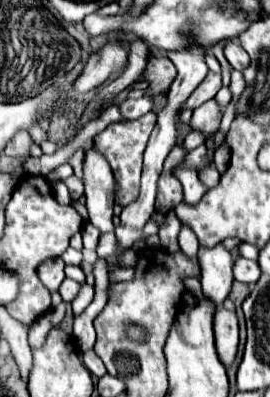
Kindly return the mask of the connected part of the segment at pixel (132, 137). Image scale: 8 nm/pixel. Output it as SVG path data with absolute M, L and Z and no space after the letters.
M148 112L142 118L132 120L132 122L110 124L104 132L100 132L94 138L94 150L98 150L108 160L110 168L114 170L114 178L116 178L116 204L120 204L120 206L128 206L140 194L142 154L144 154L144 148L148 144L148 138L150 138L150 132L154 130L154 126L156 126L156 114Z

